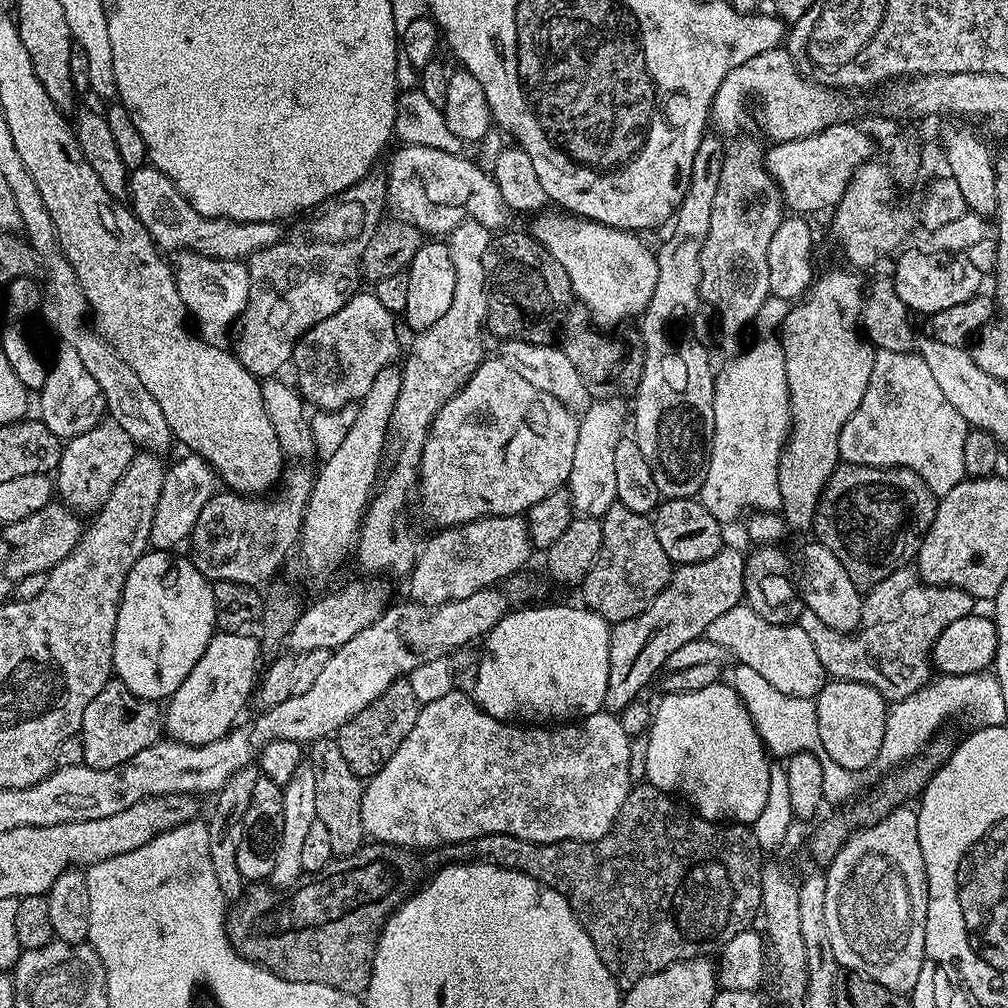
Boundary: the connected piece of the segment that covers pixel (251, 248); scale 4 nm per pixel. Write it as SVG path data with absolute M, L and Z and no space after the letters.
M151 166L131 169L128 178L130 207L146 226L152 240L161 249L201 252L219 260L244 260L266 246L274 246L282 239L281 225L270 222L238 222L226 218L210 218L198 214L190 202L176 189L174 182Z

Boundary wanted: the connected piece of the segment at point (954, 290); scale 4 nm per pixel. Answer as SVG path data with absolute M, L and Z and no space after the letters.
M919 247L916 248L909 252L901 251L895 257L896 273L891 273L890 276L898 290L898 298L902 298L902 302L906 302L906 306L913 313L931 314L946 310L946 306L958 306L958 302L966 302L966 298L981 291L982 274L970 263L967 255L955 252L925 252Z

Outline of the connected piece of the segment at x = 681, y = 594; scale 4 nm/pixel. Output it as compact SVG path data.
M725 546L721 548L718 554L714 554L714 558L706 558L706 562L694 562L693 564L679 565L673 571L670 582L658 594L658 598L654 598L654 602L650 606L646 606L646 610L642 610L642 614L638 614L634 618L626 618L626 622L621 624L611 625L610 628L610 674L606 678L606 698L604 699L604 708L613 714L619 714L624 707L630 705L632 702L637 701L641 695L640 691L651 682L656 676L656 671L659 668L663 669L667 665L670 654L674 654L674 650L679 650L680 647L686 646L686 642L694 642L701 639L707 633L710 622L714 622L714 618L718 618L721 614L726 614L726 610L730 610L734 606L738 606L744 600L744 557L743 551L739 552L736 548Z

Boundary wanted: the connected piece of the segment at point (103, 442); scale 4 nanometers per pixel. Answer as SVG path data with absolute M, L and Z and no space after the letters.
M110 418L102 419L84 434L69 439L63 445L61 462L54 471L54 488L59 499L77 514L99 512L114 486L118 486L122 474L126 474L137 451L130 434Z

